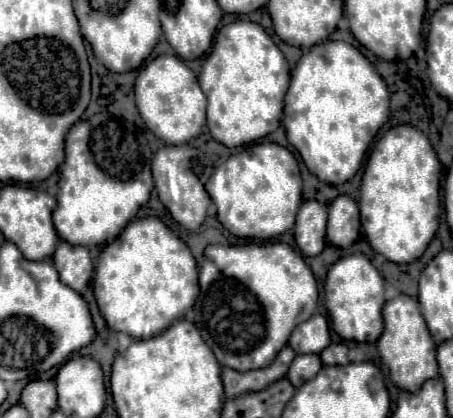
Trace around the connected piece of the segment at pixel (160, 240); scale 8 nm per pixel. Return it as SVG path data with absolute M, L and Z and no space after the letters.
M159 218L131 220L127 230L105 246L95 270L95 298L107 326L133 338L161 334L183 318L199 296L197 262L187 244Z

